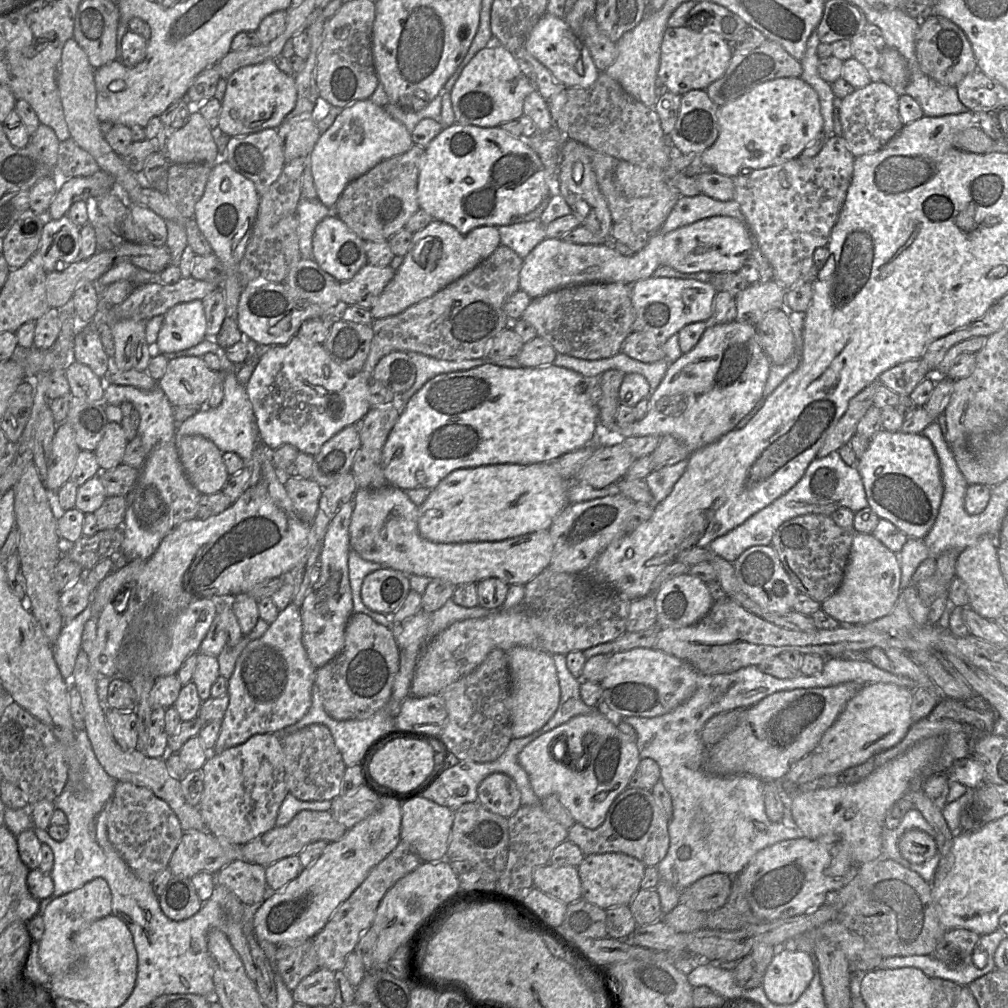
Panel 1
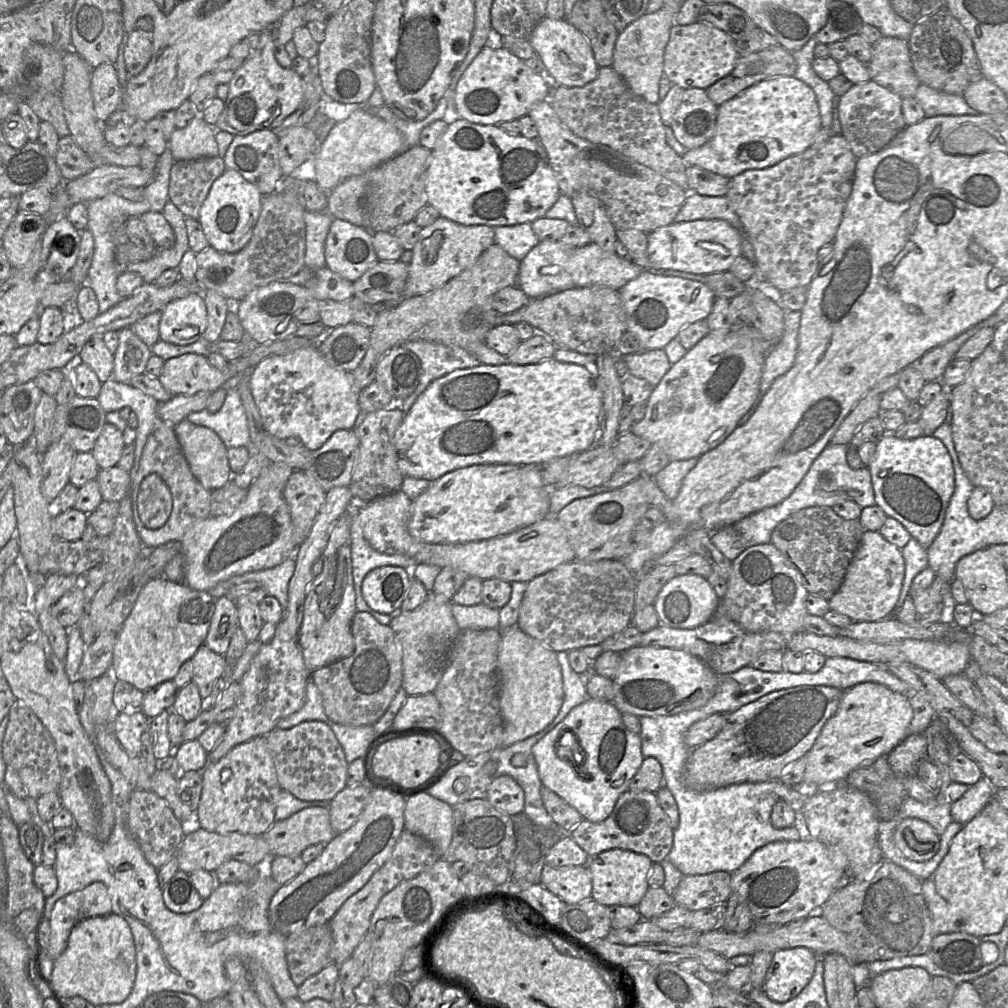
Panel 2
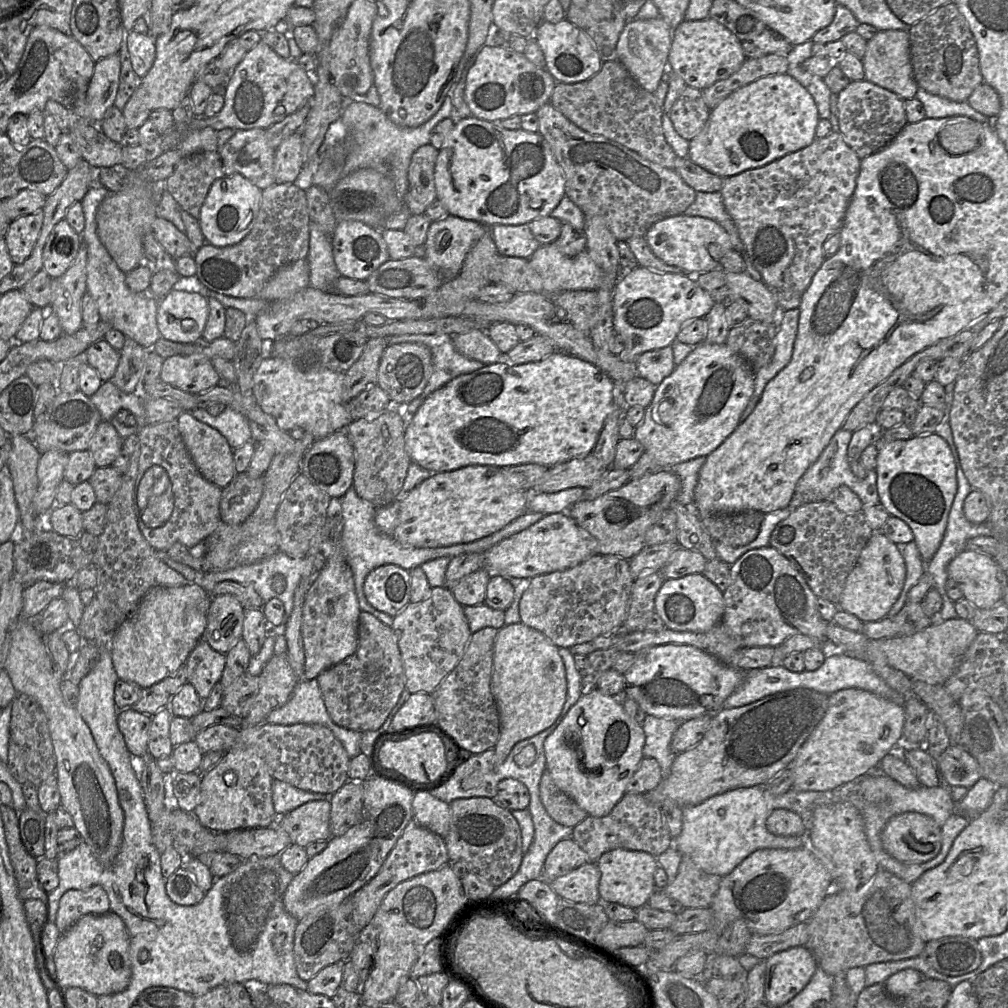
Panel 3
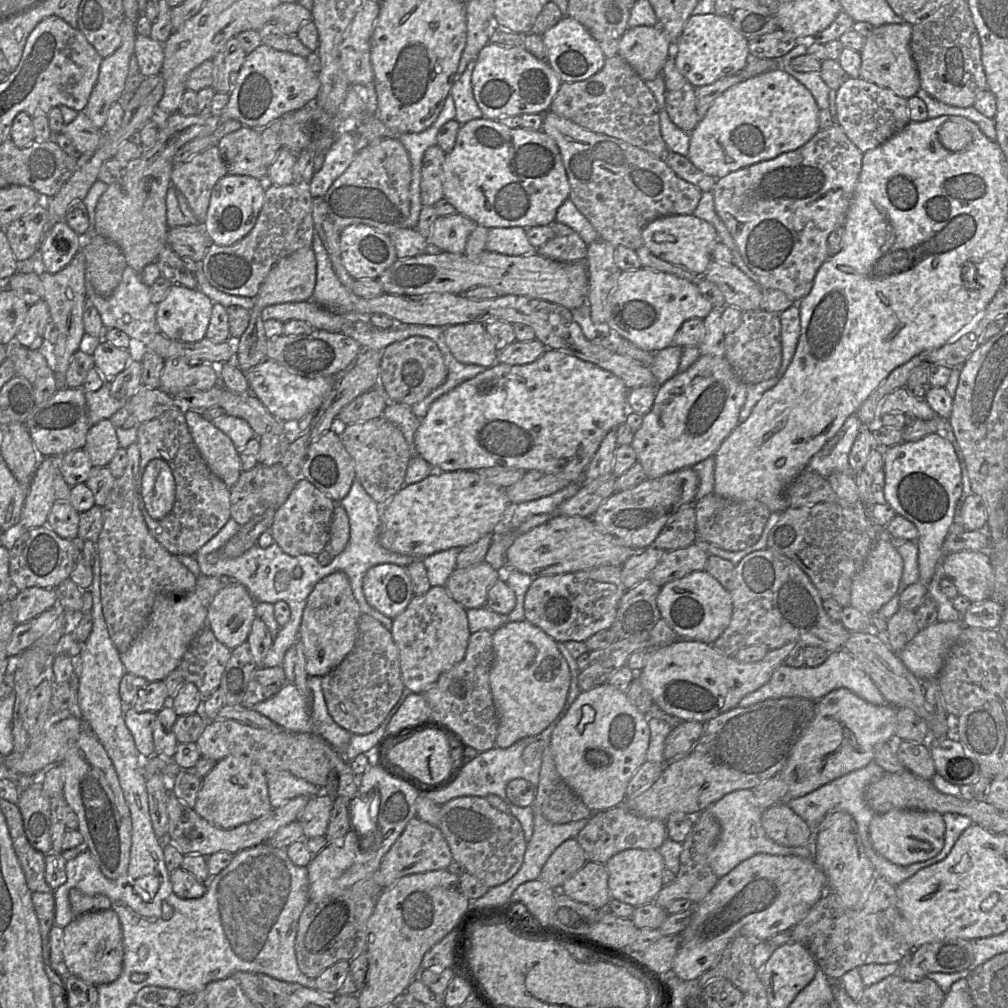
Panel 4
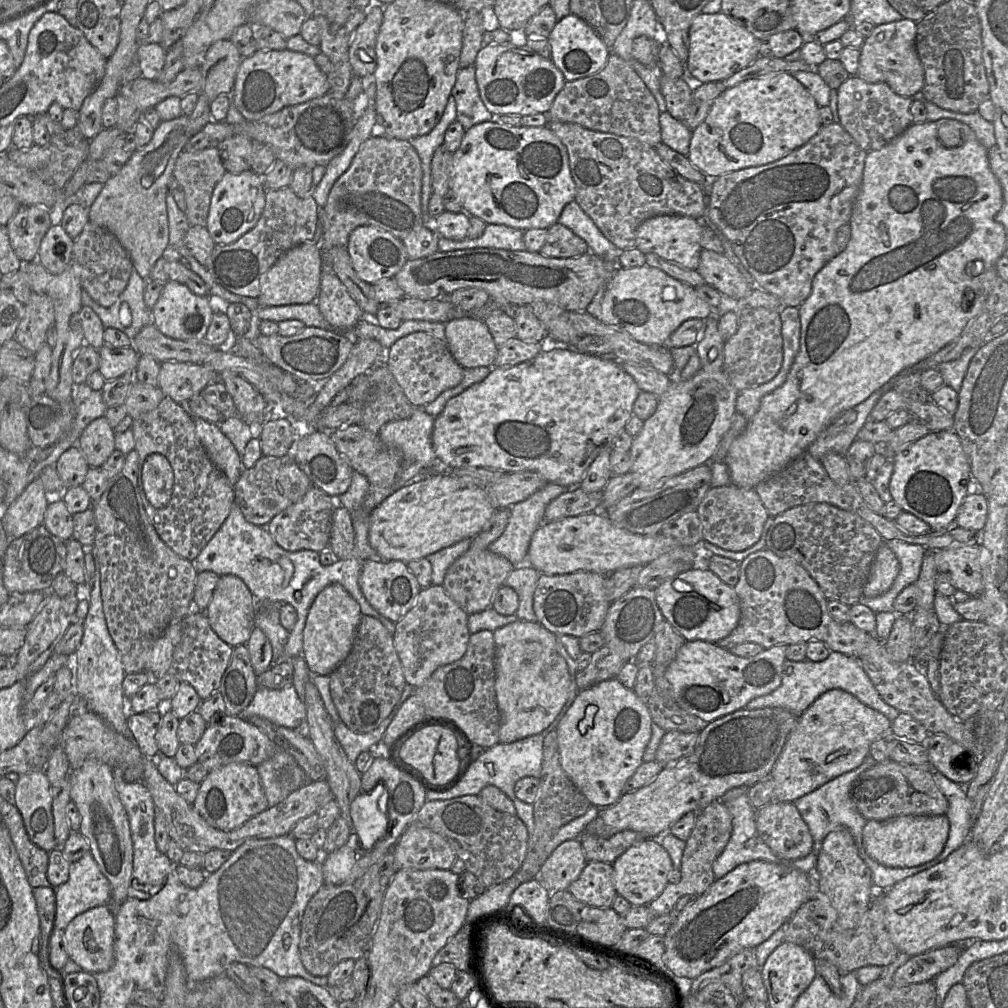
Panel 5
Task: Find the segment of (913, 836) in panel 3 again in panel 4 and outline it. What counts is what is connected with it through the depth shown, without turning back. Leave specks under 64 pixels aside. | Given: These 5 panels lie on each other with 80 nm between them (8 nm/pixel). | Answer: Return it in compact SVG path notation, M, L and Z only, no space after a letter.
M892 810L875 815L869 825L874 849L887 860L898 865L911 865L935 857L943 848L945 822L938 812Z

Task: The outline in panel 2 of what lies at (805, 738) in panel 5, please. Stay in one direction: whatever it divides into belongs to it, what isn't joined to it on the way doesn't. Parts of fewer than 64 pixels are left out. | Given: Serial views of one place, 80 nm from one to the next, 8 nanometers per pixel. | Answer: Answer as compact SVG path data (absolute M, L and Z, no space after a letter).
M865 682L844 691L836 713L824 724L805 755L804 783L819 788L843 783L853 770L888 755L898 746L909 734L912 716L910 696L885 685Z

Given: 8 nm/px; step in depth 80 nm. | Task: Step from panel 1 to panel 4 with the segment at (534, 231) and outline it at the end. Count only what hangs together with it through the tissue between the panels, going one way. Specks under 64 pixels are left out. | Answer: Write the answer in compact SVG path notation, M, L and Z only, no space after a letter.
M523 227L489 228L486 250L505 255L519 256L537 252L527 238L527 229Z

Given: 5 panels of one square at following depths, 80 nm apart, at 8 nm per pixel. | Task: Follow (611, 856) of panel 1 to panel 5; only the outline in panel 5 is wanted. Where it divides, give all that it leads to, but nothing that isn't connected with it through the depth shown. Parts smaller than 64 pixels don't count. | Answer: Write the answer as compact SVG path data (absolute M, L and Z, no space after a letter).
M648 838L629 847L613 863L613 881L617 895L625 898L632 906L648 905L656 899L668 884L668 874L673 870L671 858L659 843L659 838Z

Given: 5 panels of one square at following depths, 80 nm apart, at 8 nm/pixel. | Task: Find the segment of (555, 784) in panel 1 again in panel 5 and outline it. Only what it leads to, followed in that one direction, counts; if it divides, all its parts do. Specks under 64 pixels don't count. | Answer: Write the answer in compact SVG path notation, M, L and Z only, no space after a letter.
M616 677L602 681L578 692L572 705L570 706L564 717L561 719L555 730L557 732L561 767L566 775L570 778L570 780L575 784L575 786L588 799L591 805L598 808L606 808L615 804L619 800L621 795L624 793L625 783L635 773L637 768L643 763L642 757L651 737L651 724L652 719L646 704L637 697L632 689L625 688Z

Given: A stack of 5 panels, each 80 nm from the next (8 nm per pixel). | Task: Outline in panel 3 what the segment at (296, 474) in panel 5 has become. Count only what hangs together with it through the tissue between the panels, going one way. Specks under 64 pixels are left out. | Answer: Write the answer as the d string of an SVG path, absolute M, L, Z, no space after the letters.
M246 472L236 473L231 482L222 488L219 512L222 523L240 525L256 509L263 492L263 475L258 478L250 477Z

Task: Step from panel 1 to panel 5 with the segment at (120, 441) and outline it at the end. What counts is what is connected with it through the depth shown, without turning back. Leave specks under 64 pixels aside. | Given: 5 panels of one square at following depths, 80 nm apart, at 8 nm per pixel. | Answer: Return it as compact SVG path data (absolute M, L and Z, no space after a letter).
M103 416L93 420L82 432L78 447L89 467L101 467L115 448L115 432Z

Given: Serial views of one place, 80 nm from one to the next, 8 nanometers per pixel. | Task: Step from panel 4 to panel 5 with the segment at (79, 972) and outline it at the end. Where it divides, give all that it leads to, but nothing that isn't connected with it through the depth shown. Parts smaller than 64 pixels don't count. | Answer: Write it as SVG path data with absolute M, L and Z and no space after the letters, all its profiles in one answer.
M108 905L91 908L73 918L64 930L69 959L88 973L108 971L114 963L115 917Z

